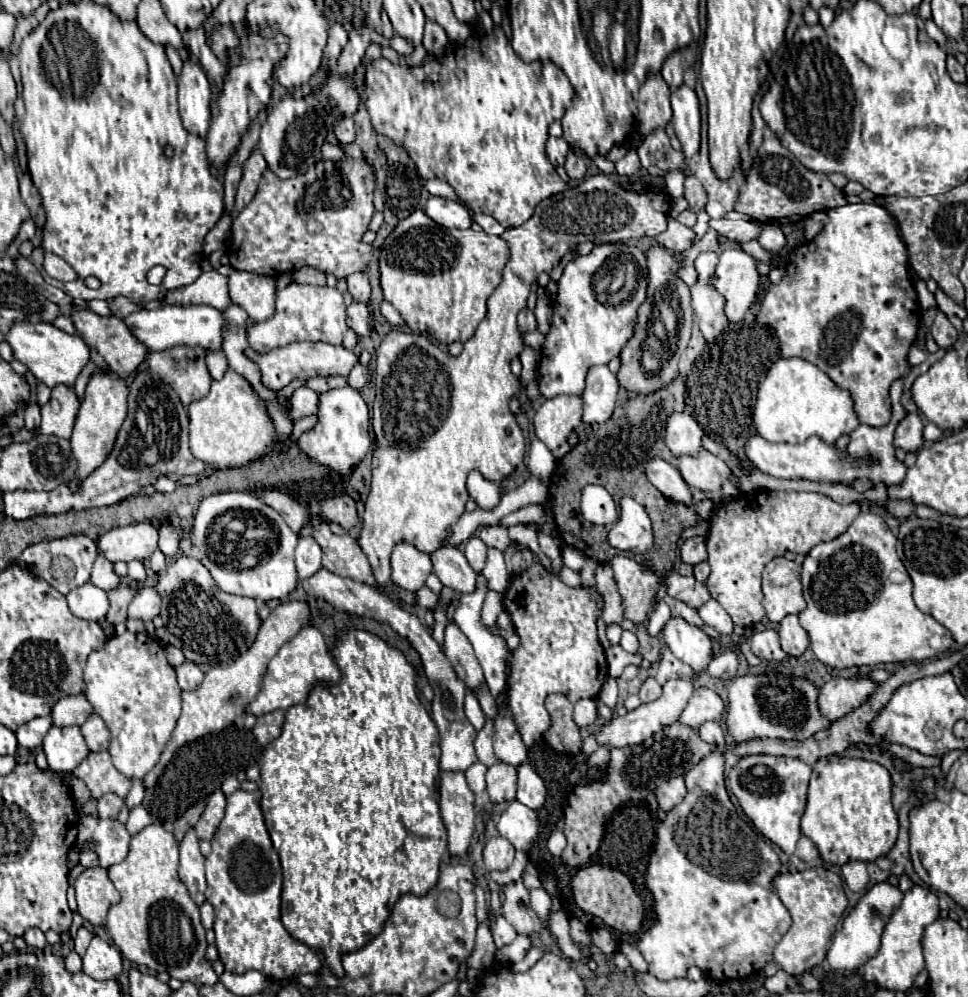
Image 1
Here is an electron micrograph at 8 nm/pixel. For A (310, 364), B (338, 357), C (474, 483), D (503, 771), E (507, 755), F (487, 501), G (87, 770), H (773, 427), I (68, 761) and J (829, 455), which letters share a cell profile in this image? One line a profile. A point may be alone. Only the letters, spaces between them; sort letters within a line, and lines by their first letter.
A B
C F
D
E
G
H
I
J

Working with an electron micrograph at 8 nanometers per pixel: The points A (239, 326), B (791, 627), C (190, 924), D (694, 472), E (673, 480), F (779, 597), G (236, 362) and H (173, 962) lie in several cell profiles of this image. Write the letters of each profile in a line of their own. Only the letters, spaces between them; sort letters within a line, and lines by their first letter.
A G
B
C H
D
E
F

